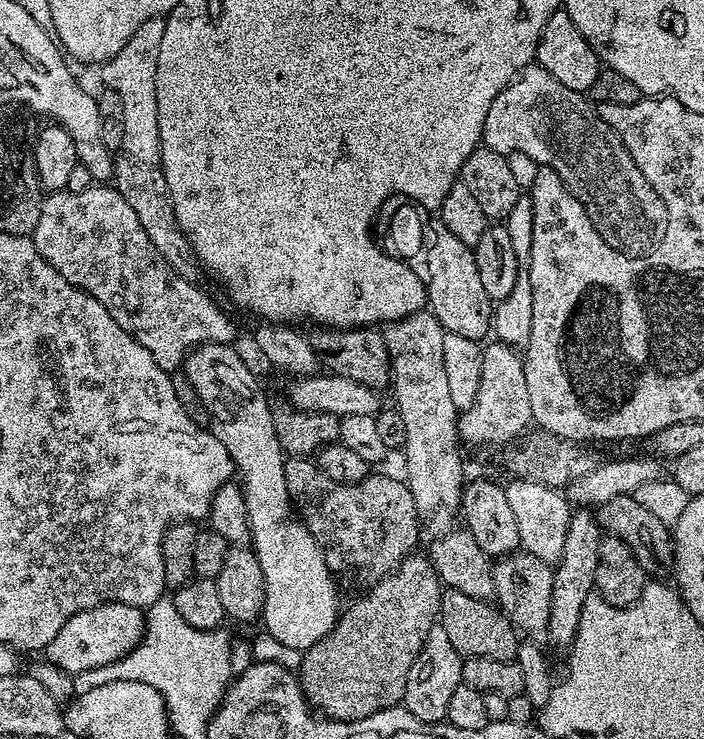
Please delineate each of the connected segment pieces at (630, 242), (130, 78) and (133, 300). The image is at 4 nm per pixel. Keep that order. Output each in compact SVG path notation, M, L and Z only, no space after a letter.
M523 68L490 102L482 144L503 156L521 152L534 158L537 166L552 168L568 187L568 193L582 202L590 222L615 252L620 248L644 252L648 244L660 240L664 204L640 180L640 172L632 168L634 158L630 158L622 138L599 116L597 105L585 93L562 86L544 68Z
M164 20L142 22L138 30L130 37L130 42L114 54L99 69L100 76L107 87L118 98L122 98L122 149L123 155L138 162L159 165L160 135L158 134L158 98L156 97L156 79L158 78L158 50L162 50Z
M91 186L78 193L49 191L38 214L38 226L34 226L30 239L38 254L50 262L66 282L102 302L102 306L110 310L110 318L114 318L126 334L146 346L146 350L150 350L150 358L154 358L164 372L175 373L188 353L200 344L232 344L235 341L236 328L223 310L202 289L196 288L200 286L182 278L182 274L178 274L170 262L158 254L154 242L150 242L150 234L142 230L138 214L134 214L130 202L118 194L115 186Z

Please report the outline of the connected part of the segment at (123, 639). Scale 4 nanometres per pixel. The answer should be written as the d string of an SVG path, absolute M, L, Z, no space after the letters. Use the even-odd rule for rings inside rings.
M109 602L87 608L74 614L74 618L70 618L66 626L54 634L54 640L47 646L46 656L67 674L94 670L98 666L118 662L144 639L144 617L145 613L141 609L125 604Z

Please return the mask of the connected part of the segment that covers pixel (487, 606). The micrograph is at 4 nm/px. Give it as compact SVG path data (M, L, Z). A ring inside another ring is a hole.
M448 588L440 594L440 614L438 622L450 638L450 646L458 650L461 657L498 658L498 662L515 660L521 637L511 620L500 611L495 603L472 598L461 590Z

